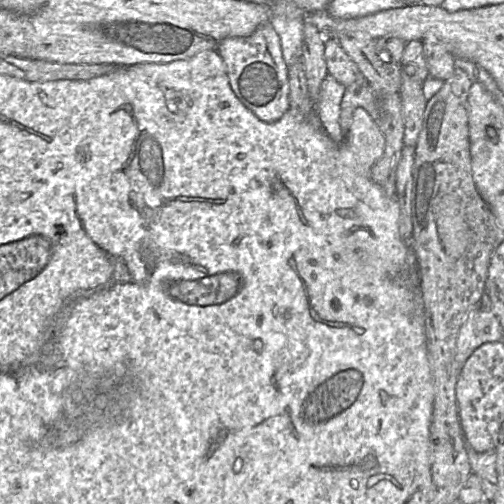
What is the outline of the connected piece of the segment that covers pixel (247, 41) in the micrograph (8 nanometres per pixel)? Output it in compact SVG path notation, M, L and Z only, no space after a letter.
M270 21L261 24L250 36L225 38L216 51L226 66L234 94L260 120L276 122L289 110L288 66L282 56L279 37Z

